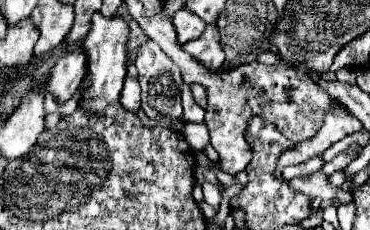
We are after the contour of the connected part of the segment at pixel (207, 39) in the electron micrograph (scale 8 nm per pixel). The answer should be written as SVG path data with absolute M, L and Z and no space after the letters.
M209 24L201 38L191 40L191 42L183 44L181 48L187 54L191 54L197 62L201 62L207 70L213 70L213 72L219 72L225 62L225 54L219 44L219 30L215 24Z

